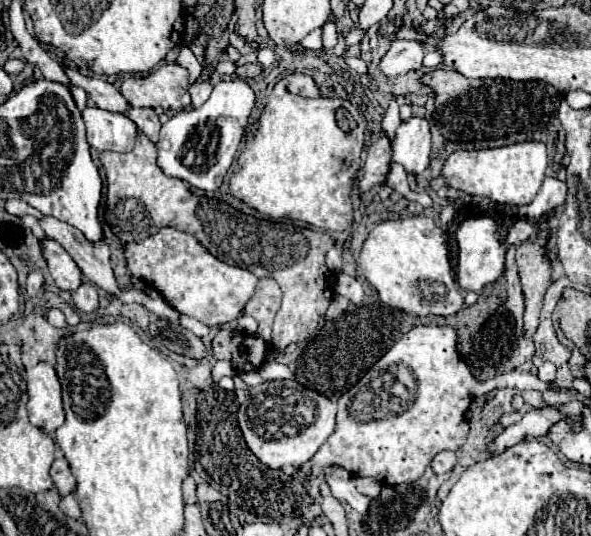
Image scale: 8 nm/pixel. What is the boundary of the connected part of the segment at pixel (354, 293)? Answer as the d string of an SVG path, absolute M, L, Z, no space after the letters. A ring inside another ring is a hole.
M344 273L336 275L336 293L344 295L346 299L350 299L356 305L360 305L362 299L364 299L362 283L358 283L358 279L354 279L350 275L344 275Z

